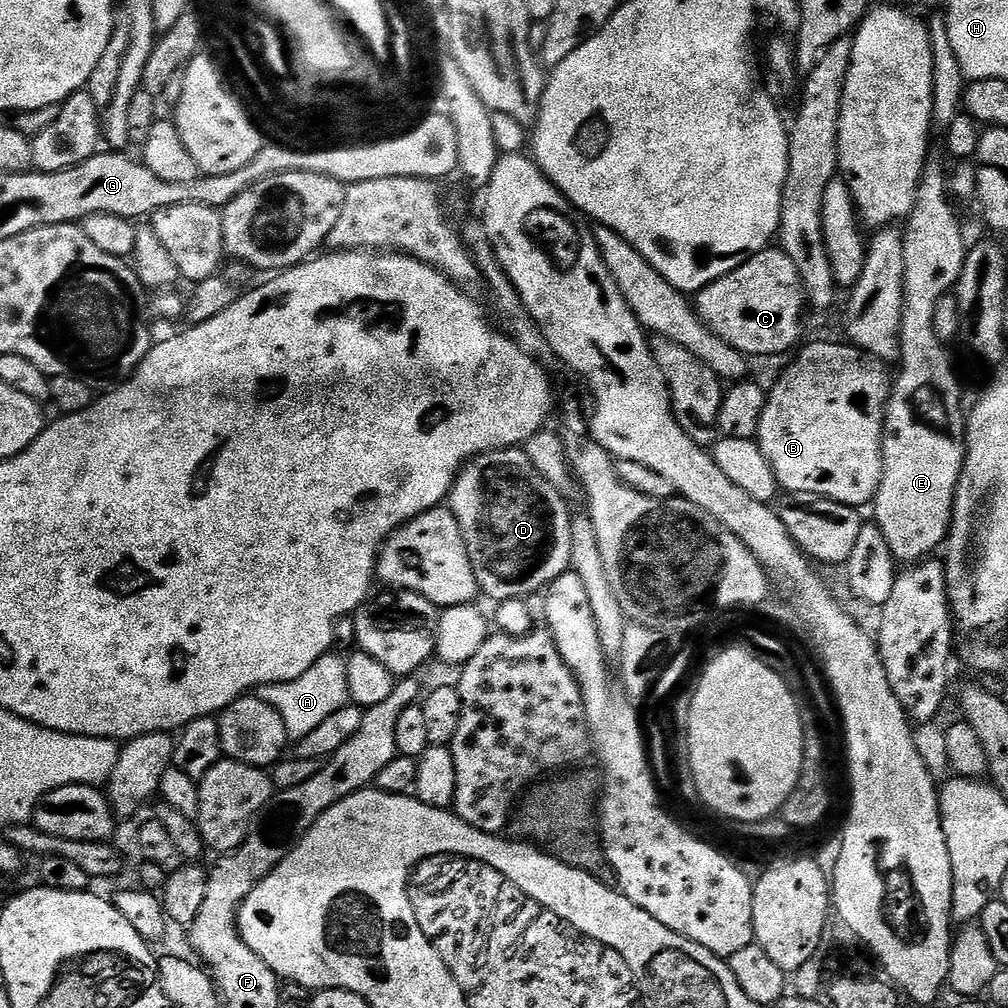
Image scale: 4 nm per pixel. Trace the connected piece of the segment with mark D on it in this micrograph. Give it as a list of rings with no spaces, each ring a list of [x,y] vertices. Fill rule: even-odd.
[[[520,446],[482,452],[469,460],[457,474],[452,483],[450,507],[454,518],[458,518],[460,536],[466,542],[468,562],[476,575],[476,587],[492,602],[519,600],[533,592],[544,592],[554,578],[571,569],[573,513],[568,512],[568,504],[560,495],[561,489],[538,474],[534,462],[530,462]]]

